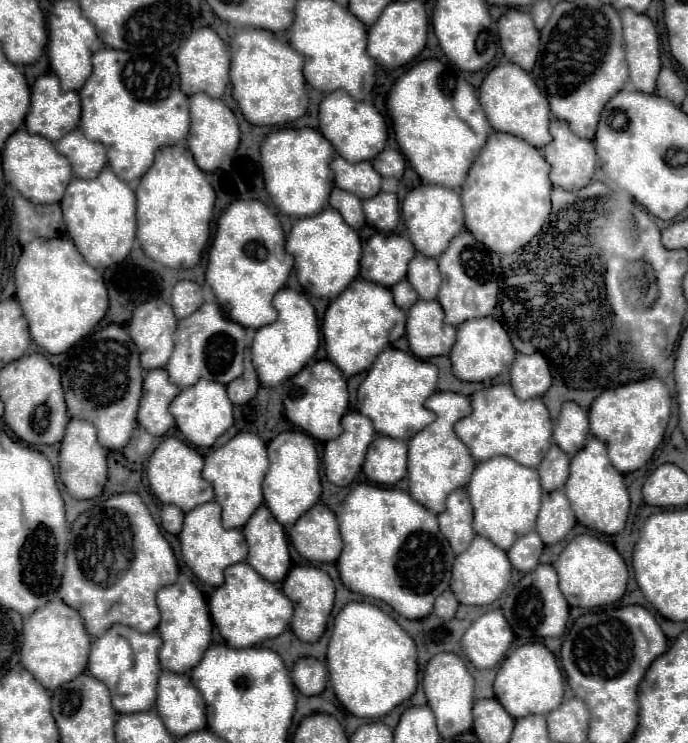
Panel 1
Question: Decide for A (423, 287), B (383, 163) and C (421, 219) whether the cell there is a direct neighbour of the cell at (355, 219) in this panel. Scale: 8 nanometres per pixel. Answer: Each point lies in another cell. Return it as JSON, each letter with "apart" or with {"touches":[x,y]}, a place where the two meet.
{"A":"apart","B":"apart","C":"apart"}

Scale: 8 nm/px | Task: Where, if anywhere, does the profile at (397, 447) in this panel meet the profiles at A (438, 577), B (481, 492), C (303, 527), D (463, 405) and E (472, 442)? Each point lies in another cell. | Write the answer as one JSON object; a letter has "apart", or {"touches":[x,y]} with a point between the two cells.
{"A":{"touches":[382,485]},"B":"apart","C":"apart","D":{"touches":[407,459]},"E":"apart"}

